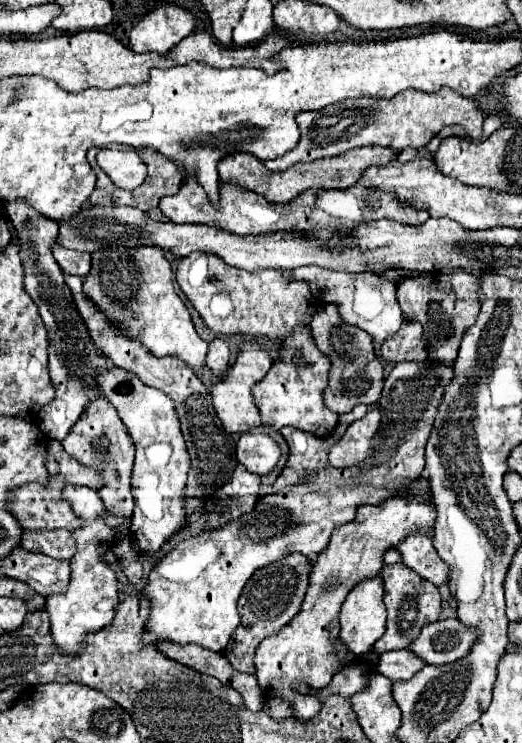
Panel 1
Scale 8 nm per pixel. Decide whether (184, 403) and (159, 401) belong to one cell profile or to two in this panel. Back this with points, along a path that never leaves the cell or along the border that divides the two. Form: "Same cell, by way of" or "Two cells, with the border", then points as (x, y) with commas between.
Two cells, with the border (131, 374), (138, 376), (149, 386), (158, 388), (171, 396), (186, 443)

